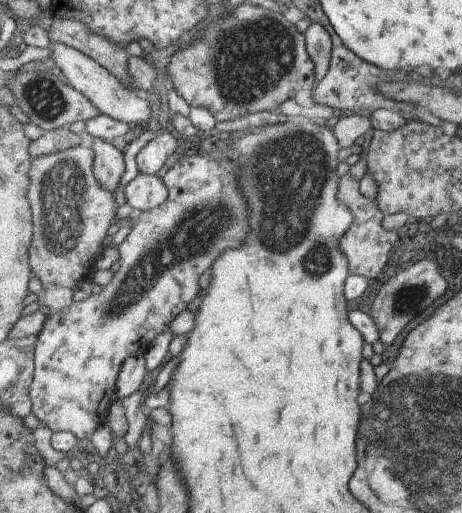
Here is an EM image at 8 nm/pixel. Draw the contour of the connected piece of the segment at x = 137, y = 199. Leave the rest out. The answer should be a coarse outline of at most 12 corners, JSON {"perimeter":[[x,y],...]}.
{"perimeter":[[137,176],[124,192],[143,212],[161,206],[170,192],[165,181]]}

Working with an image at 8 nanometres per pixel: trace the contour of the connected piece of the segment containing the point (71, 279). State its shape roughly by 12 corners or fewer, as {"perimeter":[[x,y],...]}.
{"perimeter":[[77,146],[33,162],[30,265],[43,289],[97,271],[118,215]]}

